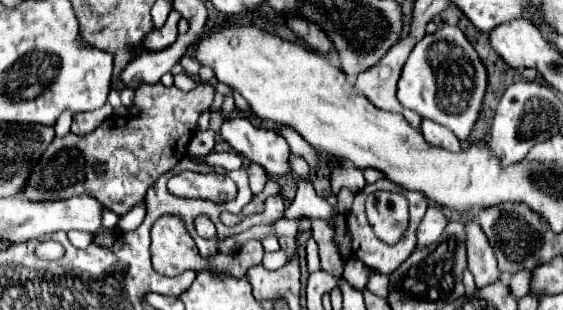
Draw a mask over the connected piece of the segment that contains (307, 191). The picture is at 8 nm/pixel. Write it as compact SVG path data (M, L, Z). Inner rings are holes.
M300 181L294 201L284 211L284 219L298 219L300 215L312 215L316 219L326 219L330 225L334 221L332 207L320 195L316 195L312 183L308 181Z

